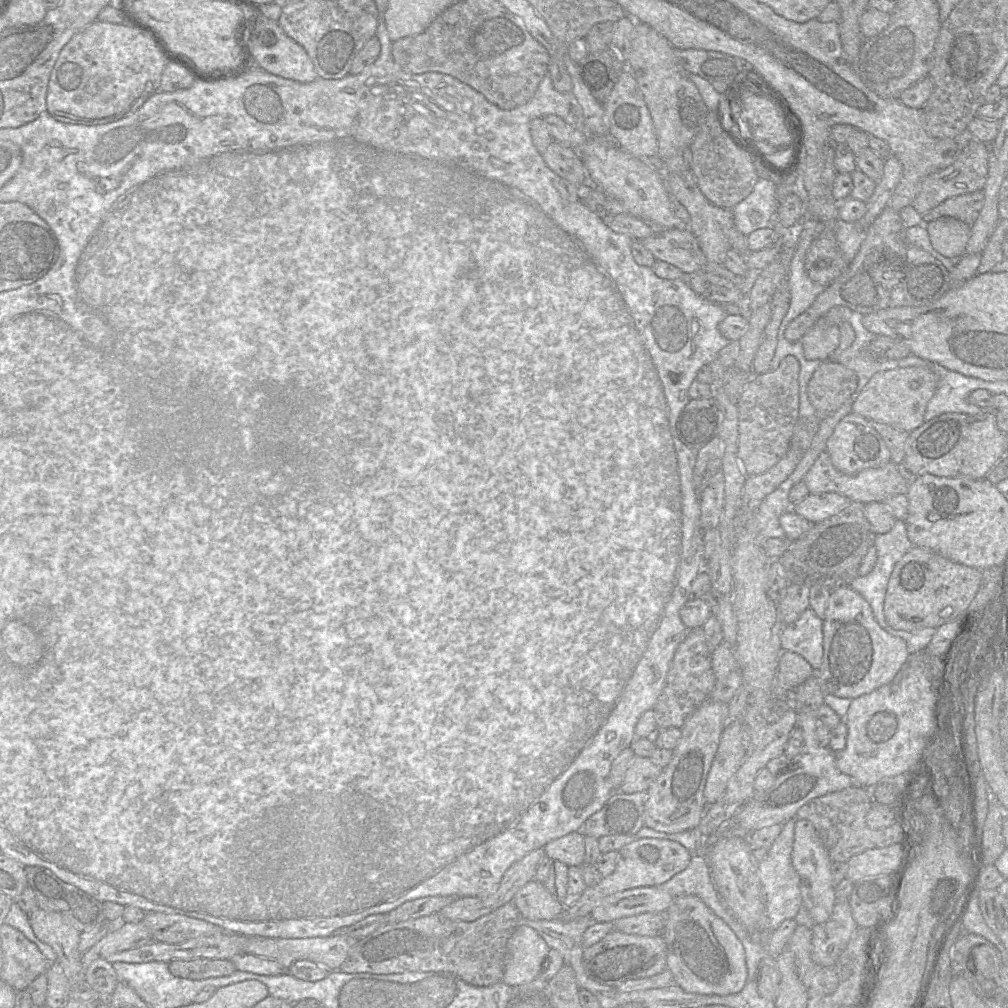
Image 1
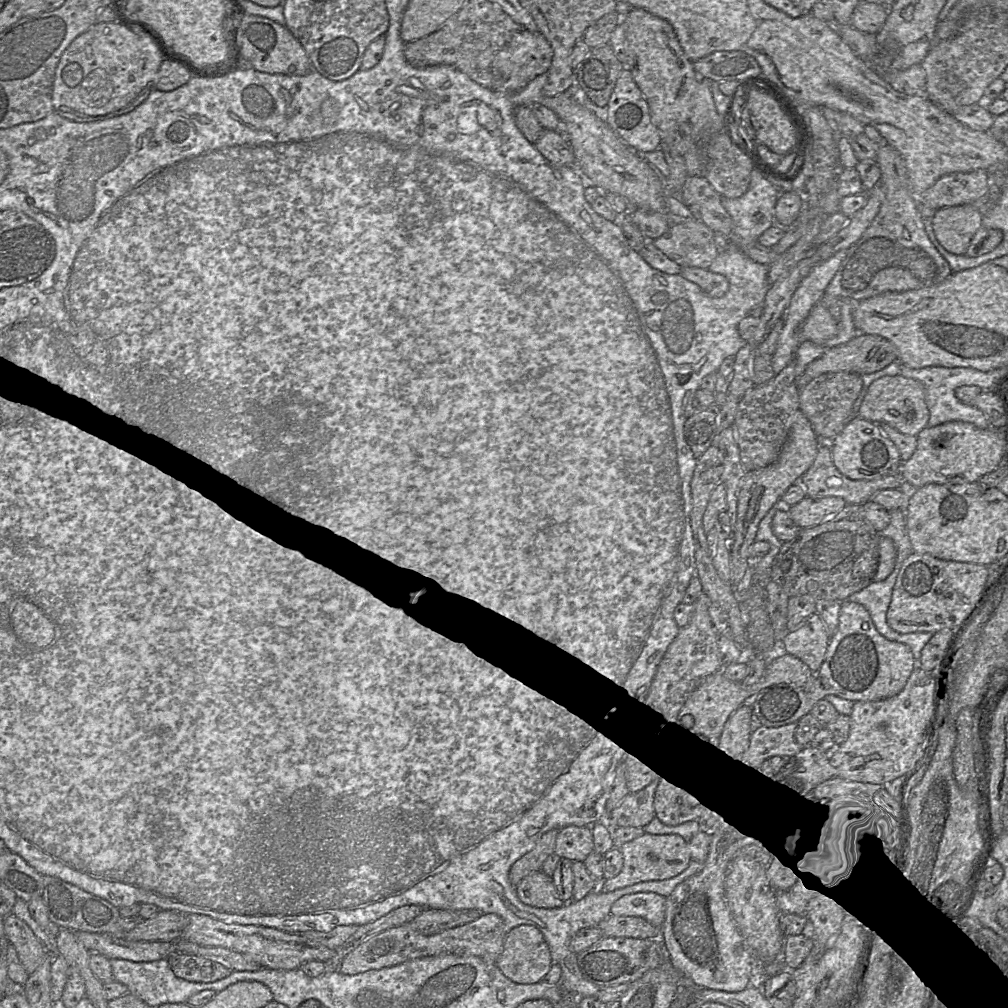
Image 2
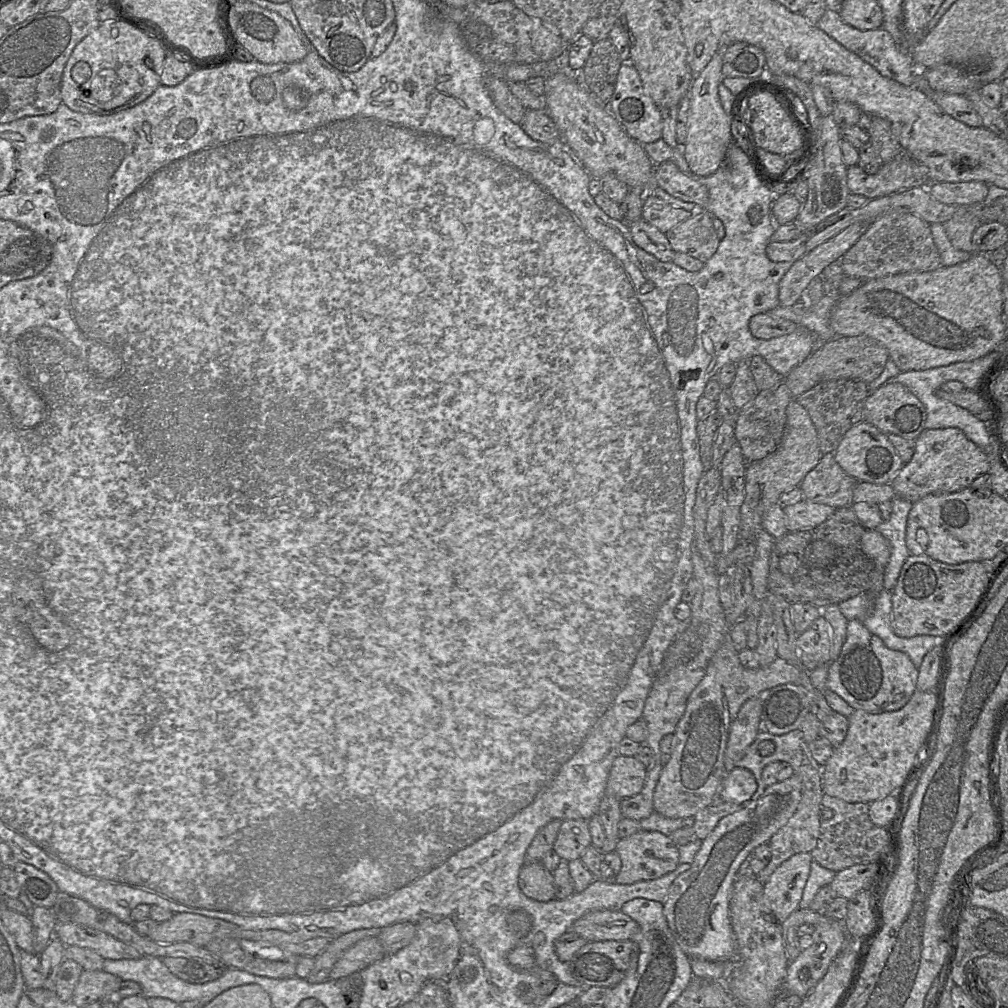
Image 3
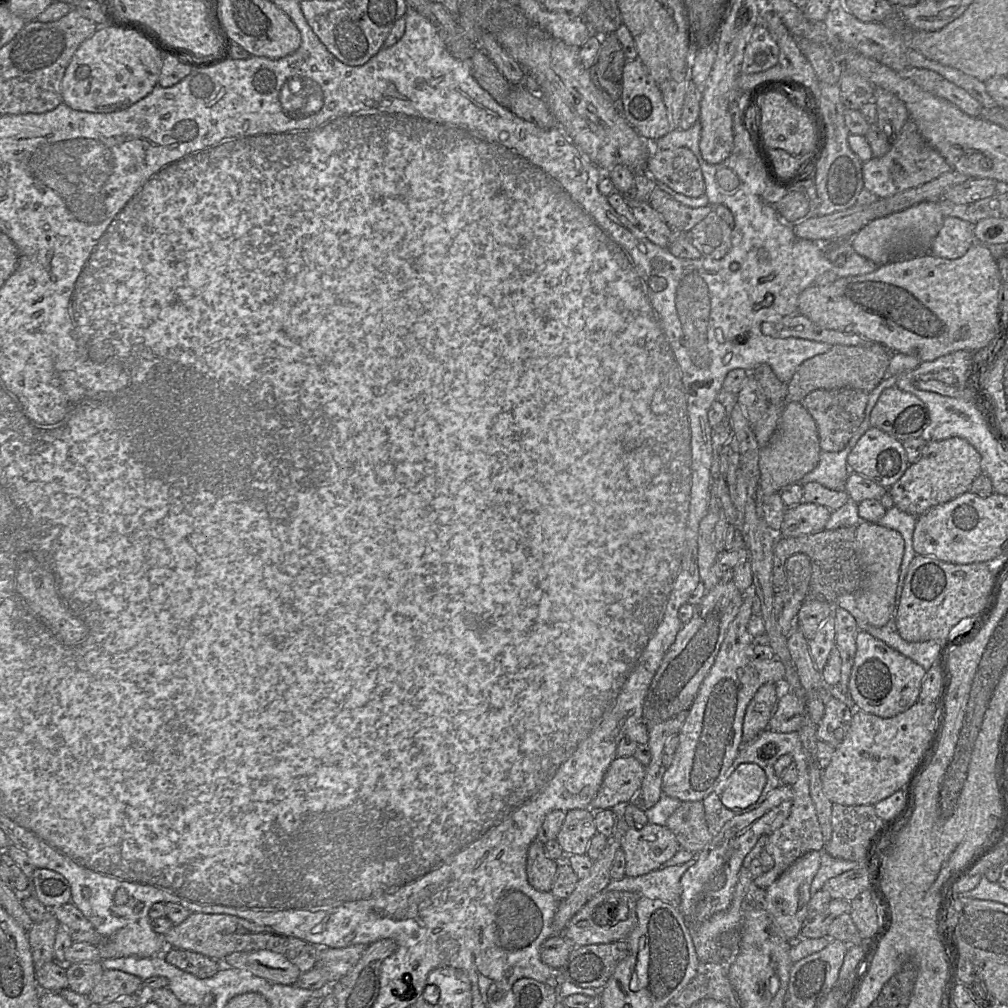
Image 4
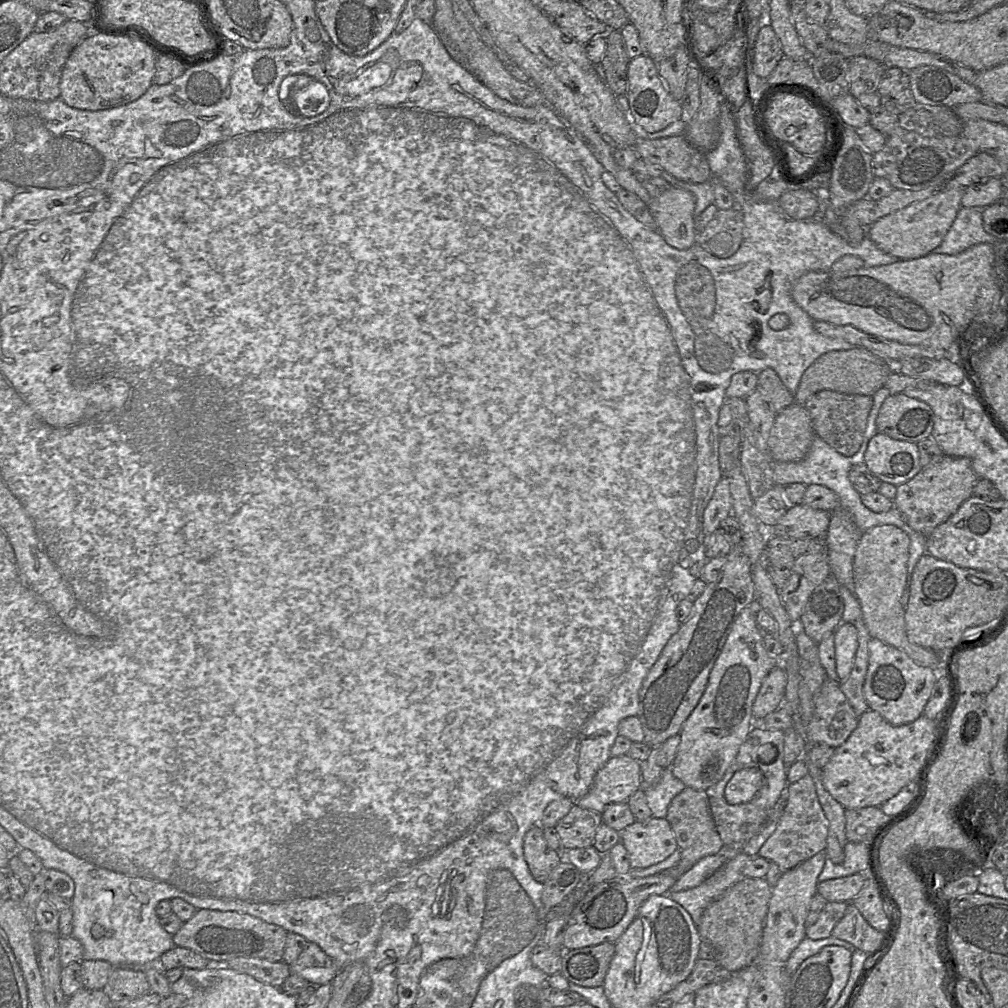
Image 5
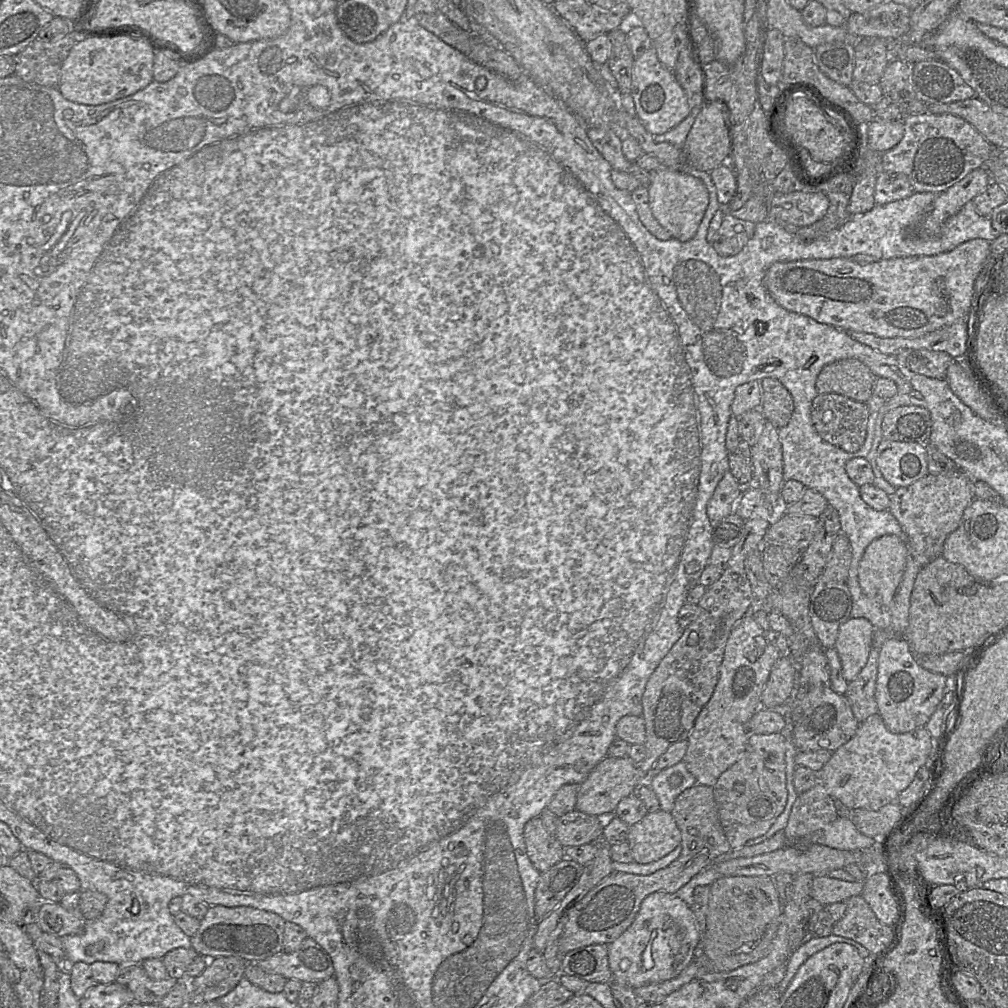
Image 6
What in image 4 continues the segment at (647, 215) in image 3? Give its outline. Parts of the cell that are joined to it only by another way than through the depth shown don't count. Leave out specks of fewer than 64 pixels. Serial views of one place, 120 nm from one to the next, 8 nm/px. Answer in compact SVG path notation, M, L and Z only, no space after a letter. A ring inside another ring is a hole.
M656 187L649 203L657 211L673 232L688 232L702 221L713 206L689 208L677 202L670 194Z

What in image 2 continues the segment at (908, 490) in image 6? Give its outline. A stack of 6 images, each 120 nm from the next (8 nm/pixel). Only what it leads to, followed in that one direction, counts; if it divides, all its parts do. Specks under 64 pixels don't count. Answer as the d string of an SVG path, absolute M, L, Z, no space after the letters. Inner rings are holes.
M949 421L933 427L925 427L917 437L917 447L911 458L900 465L899 476L919 488L930 483L964 484L977 482L983 475L1005 465L1003 460L1004 436L1002 429L979 428L964 421Z

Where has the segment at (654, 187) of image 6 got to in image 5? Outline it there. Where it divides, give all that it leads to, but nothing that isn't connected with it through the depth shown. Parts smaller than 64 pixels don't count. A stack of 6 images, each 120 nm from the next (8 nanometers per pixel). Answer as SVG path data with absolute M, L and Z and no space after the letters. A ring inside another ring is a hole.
M670 187L647 204L658 232L670 246L685 250L696 243L695 197L689 191Z

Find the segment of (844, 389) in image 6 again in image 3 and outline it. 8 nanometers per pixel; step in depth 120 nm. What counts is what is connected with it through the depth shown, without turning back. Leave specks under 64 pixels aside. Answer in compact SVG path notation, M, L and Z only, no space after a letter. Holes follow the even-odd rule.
M867 336L835 337L824 343L801 364L794 367L783 379L794 398L820 382L837 379L854 379L870 383L883 372L890 359L887 349Z

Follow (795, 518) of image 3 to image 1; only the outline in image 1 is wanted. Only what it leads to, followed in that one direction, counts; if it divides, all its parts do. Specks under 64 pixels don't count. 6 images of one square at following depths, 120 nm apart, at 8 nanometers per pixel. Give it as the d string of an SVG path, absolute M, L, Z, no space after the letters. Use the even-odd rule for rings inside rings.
M829 492L809 494L803 500L793 504L791 510L816 524L839 513L851 504L851 499L839 493Z

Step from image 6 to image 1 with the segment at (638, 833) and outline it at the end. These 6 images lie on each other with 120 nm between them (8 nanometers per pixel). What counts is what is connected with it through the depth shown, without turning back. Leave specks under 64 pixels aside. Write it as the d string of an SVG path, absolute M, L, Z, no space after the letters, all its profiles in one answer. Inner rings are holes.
M637 839L618 851L618 860L614 871L592 887L587 887L581 897L569 908L565 908L561 919L569 922L590 915L598 902L606 896L637 887L659 886L686 869L692 853L678 842L656 839Z

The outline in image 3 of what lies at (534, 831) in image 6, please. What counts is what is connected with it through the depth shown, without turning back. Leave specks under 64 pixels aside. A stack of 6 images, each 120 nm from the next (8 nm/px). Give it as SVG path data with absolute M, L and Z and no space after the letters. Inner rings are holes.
M525 862L519 872L518 884L528 898L548 902L555 899L553 873L541 862Z

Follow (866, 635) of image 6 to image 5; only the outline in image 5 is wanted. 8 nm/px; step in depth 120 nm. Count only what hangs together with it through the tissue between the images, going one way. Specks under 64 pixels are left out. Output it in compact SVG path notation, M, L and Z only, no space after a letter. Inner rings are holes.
M842 623L835 631L836 670L840 682L850 676L858 646L857 628L853 623Z

